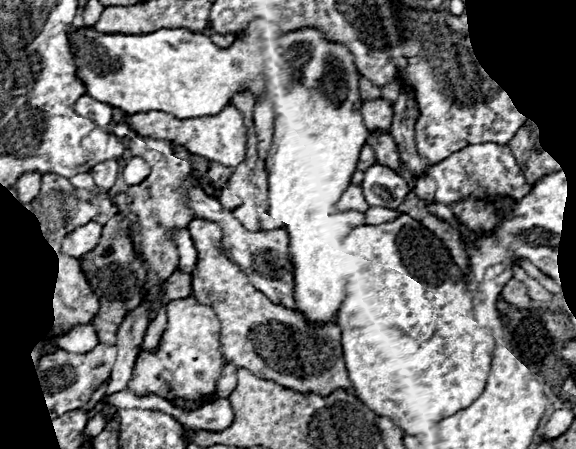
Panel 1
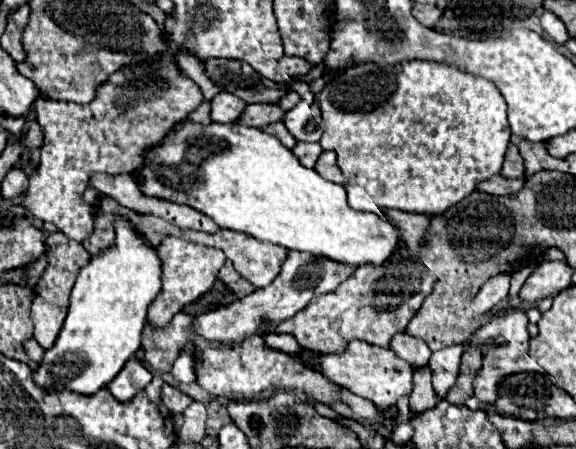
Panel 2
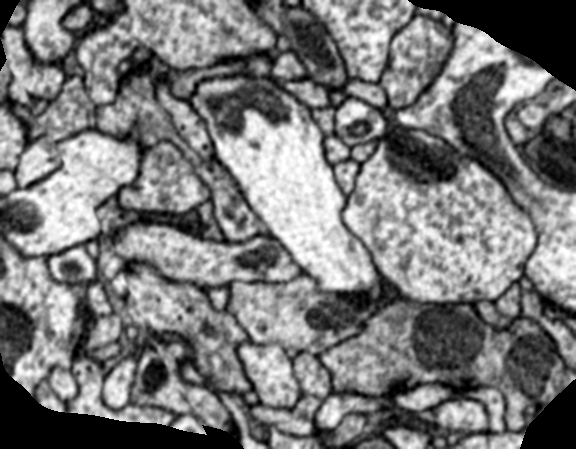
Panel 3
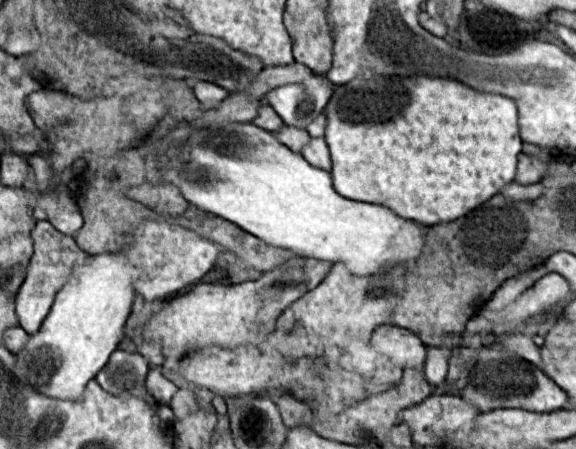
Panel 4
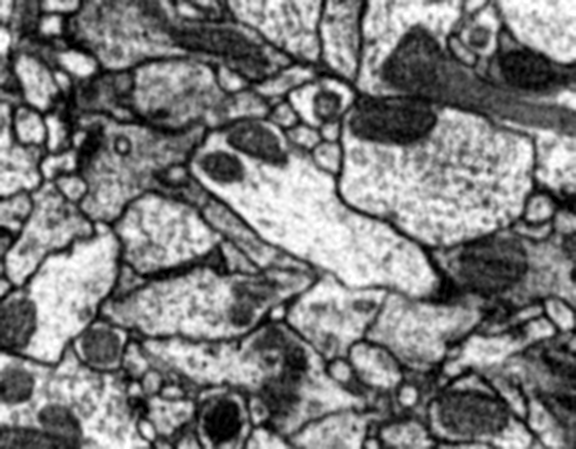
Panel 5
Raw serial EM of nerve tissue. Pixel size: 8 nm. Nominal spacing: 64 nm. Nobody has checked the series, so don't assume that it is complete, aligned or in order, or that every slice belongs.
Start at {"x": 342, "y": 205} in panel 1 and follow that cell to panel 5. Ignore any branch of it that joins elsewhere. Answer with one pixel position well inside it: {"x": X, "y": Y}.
{"x": 303, "y": 136}

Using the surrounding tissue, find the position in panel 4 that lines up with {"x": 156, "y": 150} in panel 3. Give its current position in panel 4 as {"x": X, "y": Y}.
{"x": 146, "y": 239}

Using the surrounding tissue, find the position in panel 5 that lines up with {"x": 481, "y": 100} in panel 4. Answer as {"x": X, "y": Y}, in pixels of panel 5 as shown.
{"x": 499, "y": 134}

